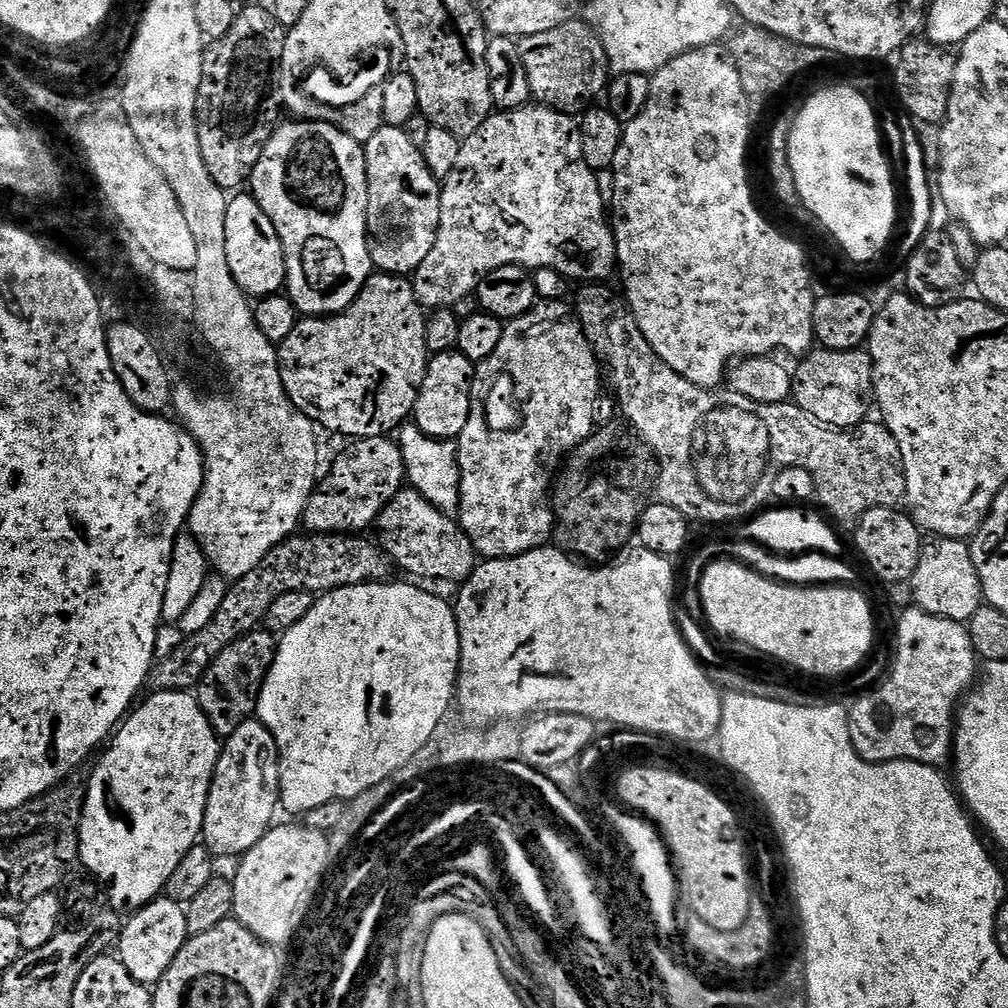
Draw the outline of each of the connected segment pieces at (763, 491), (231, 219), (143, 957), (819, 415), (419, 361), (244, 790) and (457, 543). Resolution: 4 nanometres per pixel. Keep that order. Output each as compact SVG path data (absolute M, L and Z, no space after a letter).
M588 282L581 288L584 289L576 296L574 315L579 320L580 327L584 329L592 351L596 353L597 357L605 365L608 363L612 367L612 380L616 383L616 396L620 399L620 408L624 411L625 418L629 420L627 423L635 429L640 439L651 448L652 454L656 458L658 479L654 484L654 492L658 497L659 503L666 506L674 506L675 509L680 510L685 515L689 522L696 523L697 520L700 524L732 524L735 520L744 522L749 518L755 517L761 510L767 509L769 507L768 459L770 459L770 450L766 447L766 437L768 436L768 404L759 404L731 390L713 390L711 388L700 388L697 384L691 384L684 376L679 376L674 369L666 366L666 362L662 362L662 358L658 358L658 354L650 346L650 342L646 342L646 338L634 318L632 309L628 307L628 301L624 299L619 291L611 292L608 286L600 282Z
M251 194L233 195L226 210L226 262L230 274L245 290L268 288L284 276L284 247L266 214Z
M157 898L123 921L118 941L118 957L130 972L130 978L142 985L154 986L160 981L162 974L170 970L170 962L178 958L182 946L190 938L185 909L185 905L176 901Z
M816 350L810 359L801 359L792 372L791 399L795 407L803 410L817 425L835 426L847 430L861 423L862 416L852 412L848 416L848 399L855 392L868 392L872 387L872 359L867 351L855 350L848 352L832 352Z
M377 271L369 276L362 286L358 298L345 312L337 312L335 316L323 318L300 318L290 330L284 341L278 344L279 362L281 372L280 386L285 388L285 396L297 409L303 411L309 420L315 422L321 429L329 428L332 432L341 432L344 436L354 436L357 441L374 438L375 436L388 436L395 433L405 421L413 415L416 399L428 369L430 353L426 346L426 309L416 297L416 289L411 279L397 276L391 272Z
M255 718L242 722L234 734L230 734L223 741L218 766L214 770L212 789L206 802L204 815L204 831L202 844L213 857L233 856L239 858L248 852L258 841L268 833L277 819L280 802L280 751L274 742L274 734L266 730L266 726Z
M403 490L386 498L378 521L378 547L397 569L428 580L449 580L453 586L468 579L478 555L470 538L451 515L439 508L438 493Z

